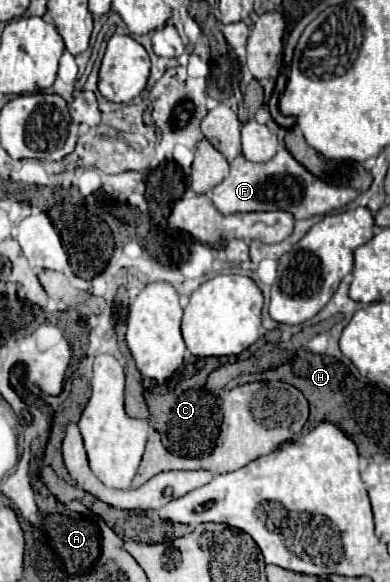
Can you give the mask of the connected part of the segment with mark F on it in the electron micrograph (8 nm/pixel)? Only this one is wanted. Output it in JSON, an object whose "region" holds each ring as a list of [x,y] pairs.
{"region":[[[280,148],[276,152],[274,158],[270,158],[268,162],[250,162],[246,160],[242,154],[236,156],[230,164],[230,174],[226,180],[222,180],[214,190],[212,190],[212,202],[214,206],[218,206],[218,210],[222,214],[234,214],[234,212],[262,212],[262,210],[286,210],[292,212],[296,220],[300,218],[312,218],[312,216],[320,216],[332,210],[342,208],[344,204],[352,202],[358,196],[358,190],[350,188],[350,186],[334,186],[328,184],[316,176],[312,176],[286,148]]]}

